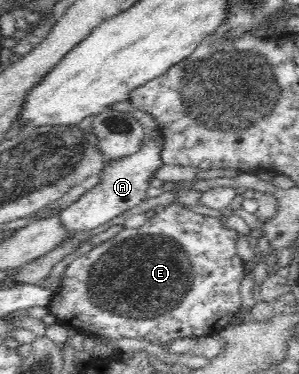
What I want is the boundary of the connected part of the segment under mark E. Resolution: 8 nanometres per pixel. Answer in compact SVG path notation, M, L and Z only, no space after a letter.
M177 200L169 206L157 207L155 208L156 215L148 219L139 229L125 228L112 239L101 243L101 245L93 246L91 251L87 251L85 255L79 255L75 261L71 261L62 275L60 286L53 291L54 295L48 305L48 311L55 315L56 322L93 337L98 336L110 338L111 340L121 337L145 339L151 344L158 344L166 349L170 342L183 339L183 337L219 336L222 329L231 325L229 323L235 319L235 314L240 311L242 303L239 287L246 269L237 251L237 241L240 235L235 230L229 229L223 220L193 213L193 211L187 210L187 207L187 205L181 204Z

